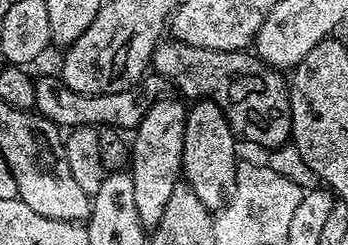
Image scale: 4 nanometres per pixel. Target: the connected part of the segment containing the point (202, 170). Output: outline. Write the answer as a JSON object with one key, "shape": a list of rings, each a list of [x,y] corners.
{"shape":[[[200,99],[196,106],[189,108],[184,123],[184,168],[182,177],[194,195],[210,211],[219,210],[224,201],[224,191],[236,184],[237,138],[220,108],[211,99]]]}

